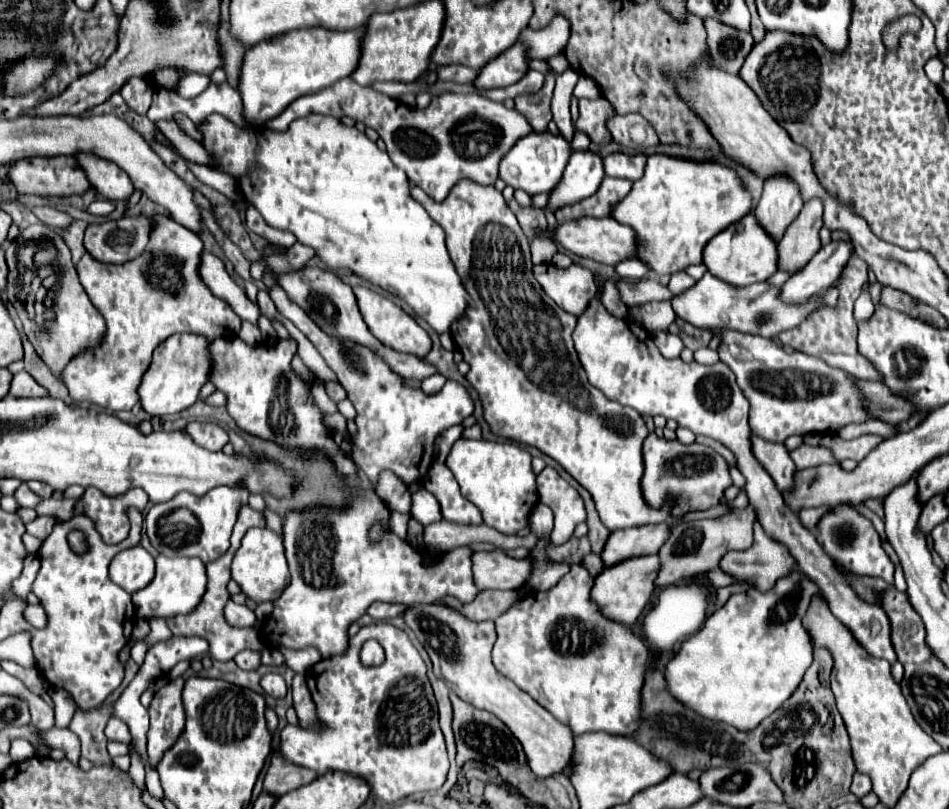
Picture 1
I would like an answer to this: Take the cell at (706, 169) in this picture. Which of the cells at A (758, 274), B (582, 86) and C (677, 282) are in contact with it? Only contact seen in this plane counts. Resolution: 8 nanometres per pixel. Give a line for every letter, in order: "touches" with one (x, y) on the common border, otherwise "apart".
A: touches (721, 231)
B: apart
C: touches (675, 272)

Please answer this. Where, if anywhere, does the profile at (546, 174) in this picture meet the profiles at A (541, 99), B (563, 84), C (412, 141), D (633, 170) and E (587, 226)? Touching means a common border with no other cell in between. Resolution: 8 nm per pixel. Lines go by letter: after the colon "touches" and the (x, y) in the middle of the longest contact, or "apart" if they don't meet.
A: touches (538, 132)
B: touches (565, 138)
C: touches (508, 151)
D: apart
E: apart

